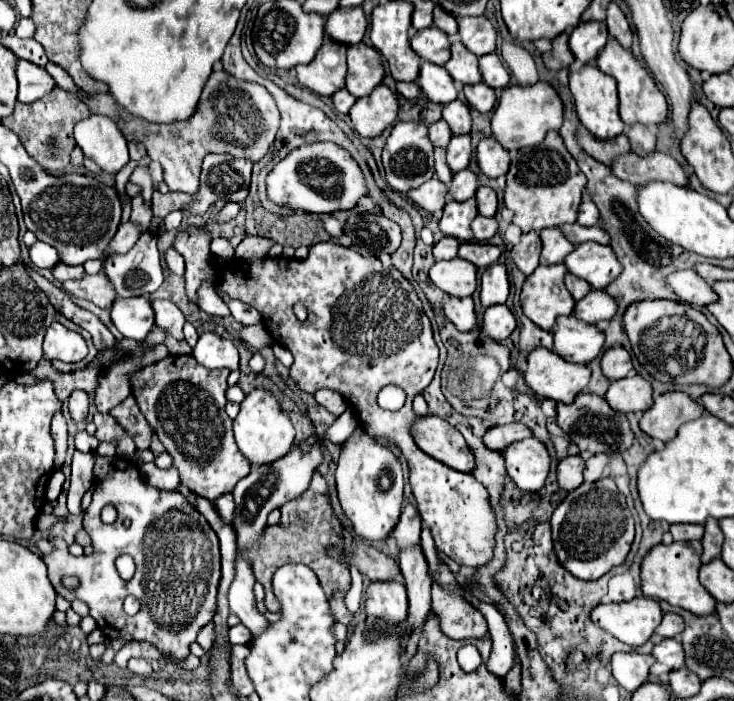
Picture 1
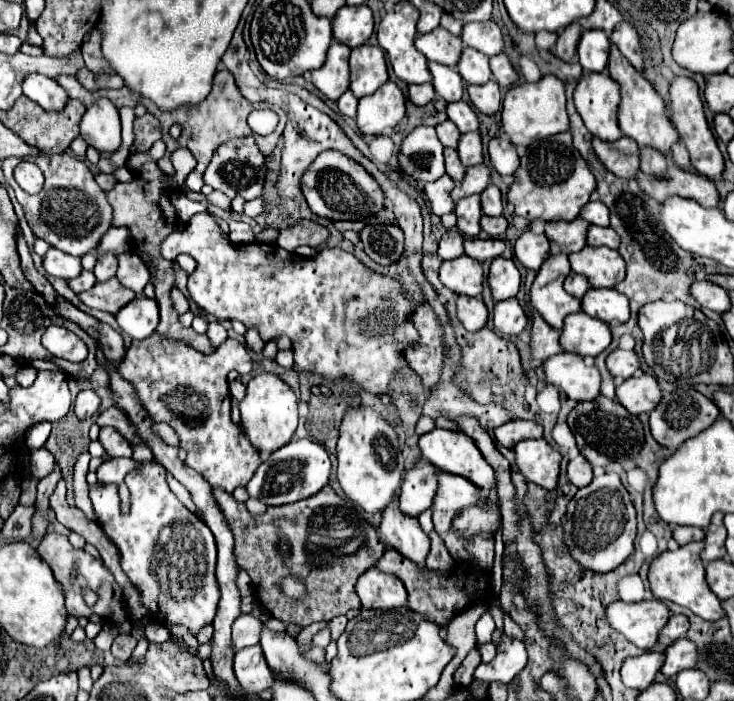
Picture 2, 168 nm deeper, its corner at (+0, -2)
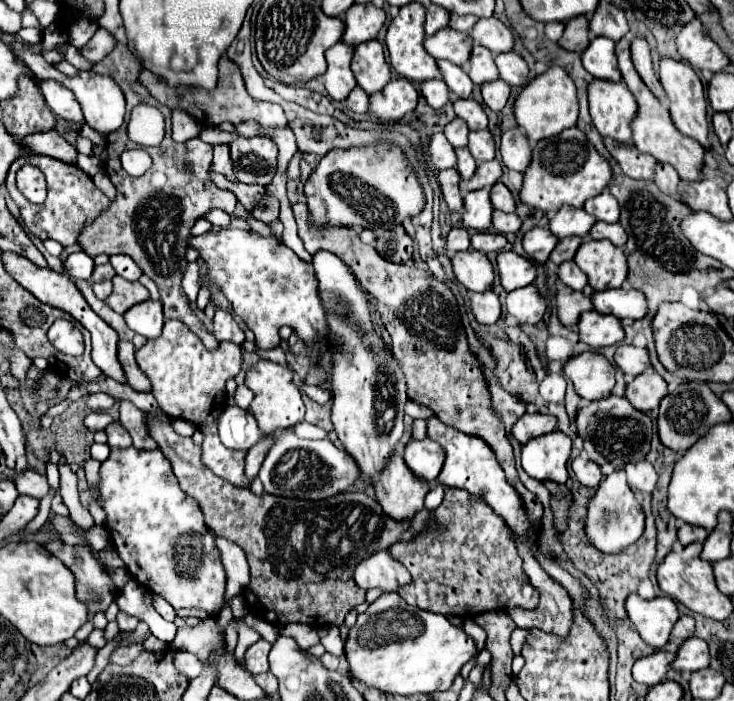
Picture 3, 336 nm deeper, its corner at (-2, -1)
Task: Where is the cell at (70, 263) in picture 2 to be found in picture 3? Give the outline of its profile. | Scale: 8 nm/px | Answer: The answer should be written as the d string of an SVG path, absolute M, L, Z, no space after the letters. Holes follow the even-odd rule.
M78 251L78 253L72 253L72 255L66 259L64 269L66 269L66 273L68 273L70 277L76 277L76 279L88 279L88 277L92 275L94 261L92 261L86 253Z

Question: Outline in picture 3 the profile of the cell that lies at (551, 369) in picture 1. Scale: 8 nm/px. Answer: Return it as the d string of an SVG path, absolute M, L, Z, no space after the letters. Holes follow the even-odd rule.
M586 351L574 355L564 365L564 377L568 377L576 389L576 393L584 399L596 401L610 395L614 387L614 365L600 353Z

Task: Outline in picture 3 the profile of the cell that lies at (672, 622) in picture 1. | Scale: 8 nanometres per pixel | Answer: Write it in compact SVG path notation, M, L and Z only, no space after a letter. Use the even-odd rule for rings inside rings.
M682 615L680 621L674 625L672 629L672 639L680 639L680 641L686 641L688 637L694 635L694 617L690 615Z

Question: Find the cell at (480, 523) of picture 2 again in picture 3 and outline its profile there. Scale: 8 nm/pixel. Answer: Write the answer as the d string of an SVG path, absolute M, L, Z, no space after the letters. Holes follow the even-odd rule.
M446 489L444 501L430 515L432 519L418 537L390 547L392 557L402 561L412 575L412 581L398 591L409 605L458 617L508 607L536 609L538 591L526 581L514 533L484 501L472 501L462 489Z

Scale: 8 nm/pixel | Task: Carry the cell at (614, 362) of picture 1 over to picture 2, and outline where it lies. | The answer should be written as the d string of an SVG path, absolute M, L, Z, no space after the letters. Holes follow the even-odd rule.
M618 348L608 354L606 366L616 380L626 380L626 378L634 376L634 372L640 368L640 362L638 362L638 356L634 350L620 350Z

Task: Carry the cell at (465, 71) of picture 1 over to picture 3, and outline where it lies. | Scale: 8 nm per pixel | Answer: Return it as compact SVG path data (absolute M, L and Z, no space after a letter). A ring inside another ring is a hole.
M476 45L472 49L468 75L476 85L484 85L484 83L498 79L498 69L494 65L494 57L492 57L490 49L484 49L482 45Z

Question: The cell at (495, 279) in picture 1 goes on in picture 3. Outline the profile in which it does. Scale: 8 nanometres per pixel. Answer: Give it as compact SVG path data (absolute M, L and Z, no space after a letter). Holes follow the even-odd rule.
M500 251L498 253L498 273L502 287L506 291L514 291L518 287L526 287L536 279L536 267L530 259L514 253L514 251Z

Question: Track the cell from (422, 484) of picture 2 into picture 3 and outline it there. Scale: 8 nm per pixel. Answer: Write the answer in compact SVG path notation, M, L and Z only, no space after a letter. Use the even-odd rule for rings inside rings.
M428 437L420 441L410 439L404 449L404 461L418 477L426 481L436 481L444 465L444 449Z

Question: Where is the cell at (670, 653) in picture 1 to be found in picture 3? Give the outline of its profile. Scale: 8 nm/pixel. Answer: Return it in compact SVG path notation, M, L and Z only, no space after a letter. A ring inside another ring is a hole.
M690 637L680 645L676 661L672 663L672 669L678 673L682 673L682 671L694 673L708 665L710 665L710 653L708 653L706 641L698 639L698 637Z

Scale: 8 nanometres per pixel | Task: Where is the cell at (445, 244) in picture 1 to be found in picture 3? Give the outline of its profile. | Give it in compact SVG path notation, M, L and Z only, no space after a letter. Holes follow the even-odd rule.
M452 227L452 231L448 233L448 237L446 237L446 241L448 241L448 255L452 257L456 251L466 251L466 249L470 249L470 235L468 235L468 231L464 229L464 227Z

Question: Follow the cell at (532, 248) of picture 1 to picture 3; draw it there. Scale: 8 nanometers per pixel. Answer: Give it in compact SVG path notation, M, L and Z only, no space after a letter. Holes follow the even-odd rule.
M534 227L530 229L524 239L522 239L522 245L524 245L524 251L528 253L530 259L534 259L536 263L546 263L546 259L550 257L552 249L556 247L558 243L558 237L554 237L550 233L550 229L544 229L544 227Z

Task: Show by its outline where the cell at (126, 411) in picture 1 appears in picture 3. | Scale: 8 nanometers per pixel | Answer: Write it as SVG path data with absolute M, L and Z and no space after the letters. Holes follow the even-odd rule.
M88 413L86 419L84 419L84 425L90 429L90 431L100 431L100 429L106 429L114 419L108 415L108 413Z

